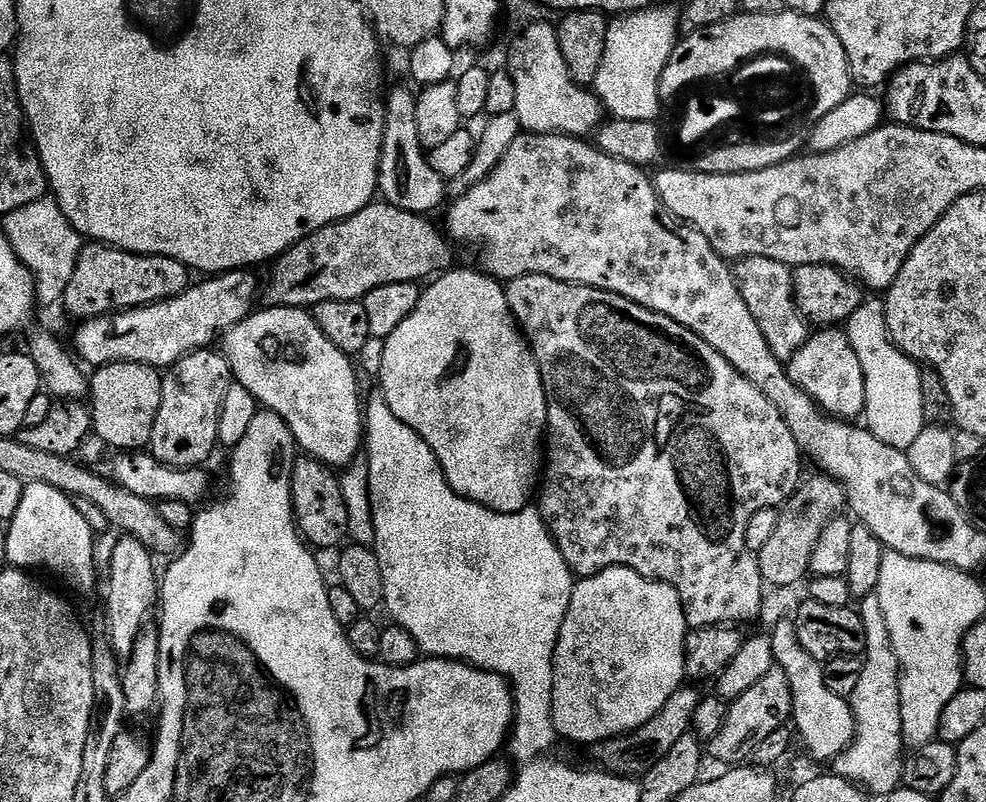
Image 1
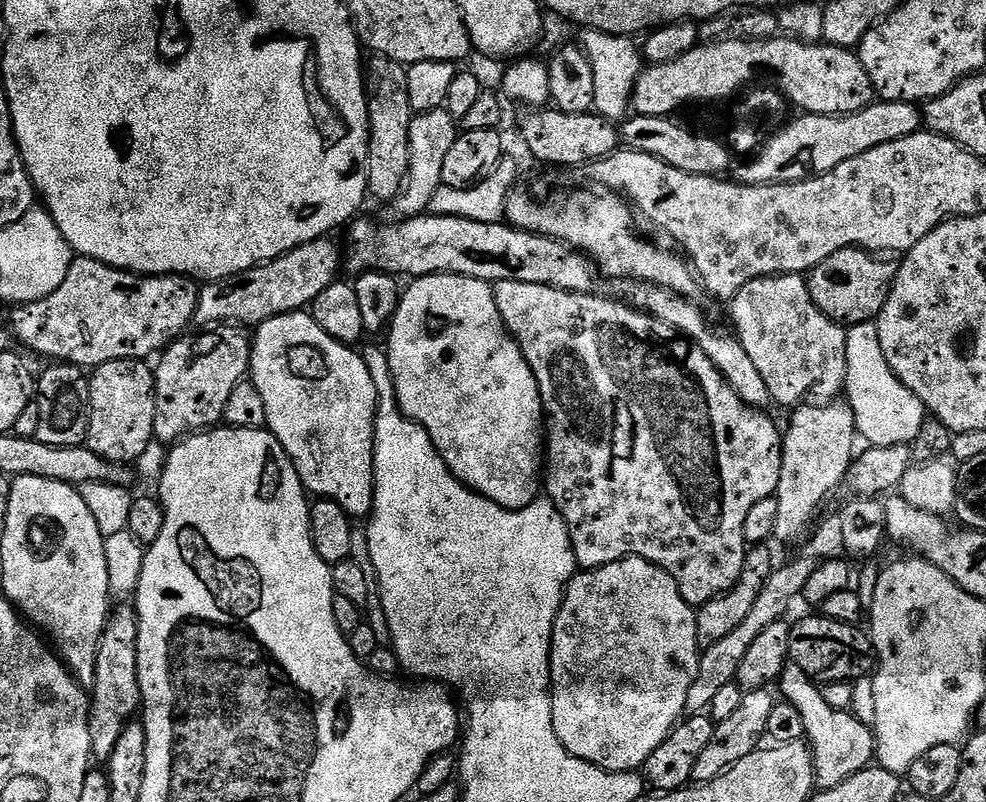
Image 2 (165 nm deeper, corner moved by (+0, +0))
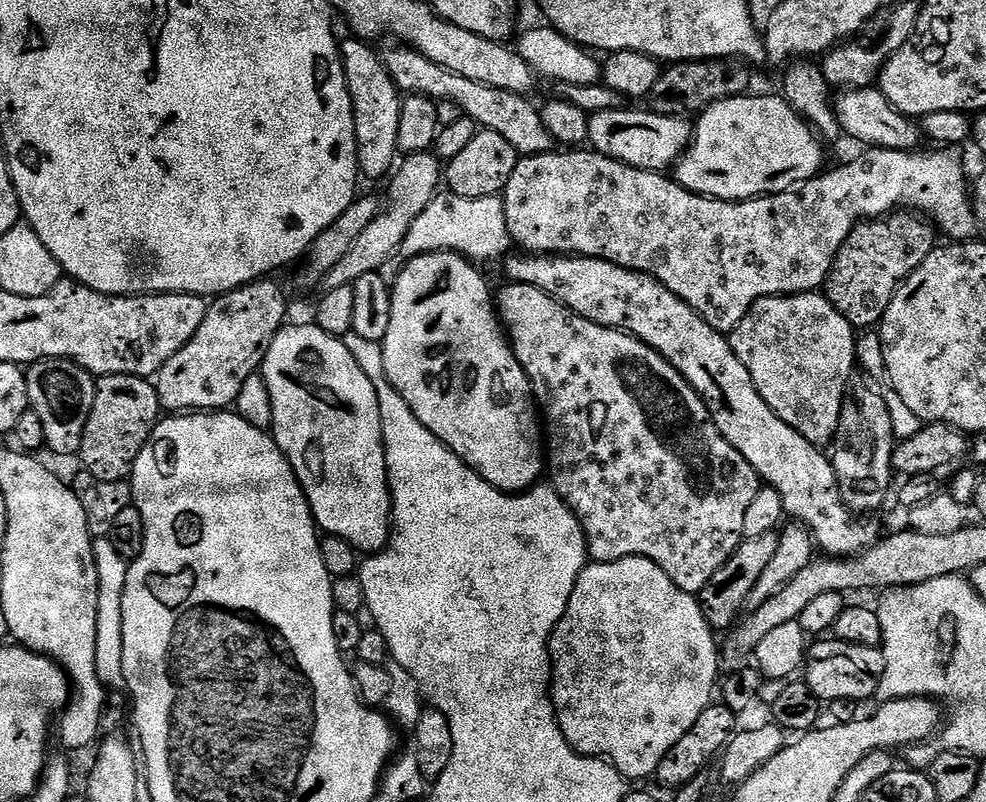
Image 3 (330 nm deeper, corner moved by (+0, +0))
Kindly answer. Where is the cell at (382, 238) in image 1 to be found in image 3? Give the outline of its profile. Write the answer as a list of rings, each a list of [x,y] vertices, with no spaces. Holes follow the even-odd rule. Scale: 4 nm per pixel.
[[[515,254],[509,255],[503,261],[504,272],[507,279],[513,284],[529,284],[538,290],[542,290],[546,295],[553,296],[560,304],[565,304],[574,314],[586,318],[590,322],[598,322],[598,326],[607,328],[619,328],[622,332],[629,332],[634,338],[638,338],[646,346],[650,346],[686,382],[690,382],[693,390],[706,402],[710,418],[714,426],[754,466],[754,470],[760,475],[761,481],[767,487],[778,490],[778,498],[782,498],[782,506],[785,513],[795,523],[805,527],[812,534],[815,547],[820,548],[825,557],[843,558],[845,556],[855,556],[871,548],[873,544],[881,539],[882,531],[875,524],[872,518],[857,518],[850,509],[845,506],[840,497],[838,482],[834,474],[834,466],[827,455],[824,456],[817,445],[811,444],[794,426],[786,426],[770,406],[758,394],[758,386],[754,386],[754,378],[750,378],[750,370],[742,366],[742,358],[734,354],[732,341],[725,333],[714,330],[702,319],[678,294],[666,290],[662,282],[658,282],[653,276],[647,276],[645,272],[631,272],[614,262],[599,260],[593,256],[537,256],[535,254]]]

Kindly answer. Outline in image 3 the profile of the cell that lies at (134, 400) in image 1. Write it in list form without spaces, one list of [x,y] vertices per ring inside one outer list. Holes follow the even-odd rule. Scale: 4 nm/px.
[[[126,374],[99,377],[94,394],[94,410],[90,410],[78,453],[78,460],[84,463],[81,464],[83,471],[104,482],[127,481],[138,454],[142,454],[161,419],[160,399],[151,379]]]

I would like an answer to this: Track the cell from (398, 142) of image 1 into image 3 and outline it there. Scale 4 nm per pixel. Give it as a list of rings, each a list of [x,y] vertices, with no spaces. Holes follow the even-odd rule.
[[[359,38],[351,39],[340,44],[340,57],[346,74],[346,86],[350,90],[350,102],[354,106],[354,134],[358,146],[355,167],[360,168],[366,179],[383,181],[393,171],[400,152],[398,118],[402,118],[402,93],[390,78],[381,53],[376,53],[371,43]]]

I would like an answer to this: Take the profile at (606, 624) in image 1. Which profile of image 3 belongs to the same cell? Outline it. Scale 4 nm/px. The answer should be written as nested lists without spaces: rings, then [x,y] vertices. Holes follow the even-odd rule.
[[[624,556],[622,559],[615,560],[609,564],[589,563],[582,570],[582,574],[574,586],[574,594],[570,594],[570,602],[566,606],[566,614],[562,614],[558,626],[552,632],[552,637],[548,639],[548,652],[552,656],[552,687],[550,689],[550,695],[552,697],[552,705],[556,711],[556,721],[566,738],[566,742],[580,756],[593,756],[599,760],[607,760],[608,763],[614,766],[614,770],[618,770],[618,774],[623,776],[625,781],[633,782],[632,780],[644,780],[647,776],[648,779],[655,777],[656,771],[658,770],[658,762],[662,762],[662,758],[666,758],[666,754],[670,754],[670,749],[685,736],[686,730],[690,730],[690,726],[694,726],[694,722],[698,722],[702,710],[706,710],[714,702],[714,693],[718,688],[718,677],[722,672],[722,652],[718,647],[718,640],[716,644],[716,636],[717,633],[708,625],[706,618],[702,614],[699,599],[693,593],[678,590],[678,586],[674,586],[674,582],[670,582],[670,578],[654,562],[650,562],[646,558],[638,558],[637,556]]]

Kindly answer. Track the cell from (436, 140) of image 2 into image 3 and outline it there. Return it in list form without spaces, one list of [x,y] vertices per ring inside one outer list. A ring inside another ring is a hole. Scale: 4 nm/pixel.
[[[431,151],[414,152],[405,155],[403,160],[399,165],[400,173],[398,168],[395,175],[387,181],[388,200],[386,196],[386,203],[380,216],[374,222],[370,222],[370,226],[366,226],[366,230],[362,230],[358,238],[354,238],[354,246],[350,246],[350,251],[342,257],[338,266],[334,266],[330,274],[326,274],[326,278],[322,281],[325,289],[347,288],[358,282],[358,278],[363,278],[365,274],[379,272],[382,264],[402,246],[403,239],[406,238],[414,220],[419,218],[419,215],[426,210],[426,206],[429,206],[431,200],[441,191],[442,161],[439,156]]]

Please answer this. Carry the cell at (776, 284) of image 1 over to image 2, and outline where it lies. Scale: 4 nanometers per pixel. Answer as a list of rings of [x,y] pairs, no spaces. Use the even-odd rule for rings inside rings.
[[[803,275],[763,276],[746,282],[730,301],[730,308],[734,335],[750,354],[750,362],[762,374],[777,405],[799,406],[809,398],[828,402],[843,393],[847,331],[814,306]]]

